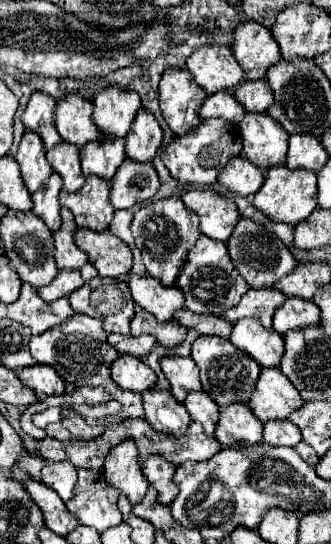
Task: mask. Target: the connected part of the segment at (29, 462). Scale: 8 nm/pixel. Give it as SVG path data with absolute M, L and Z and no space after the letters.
M23 452L21 454L21 458L17 460L17 464L21 464L21 466L25 466L25 470L29 470L31 474L33 474L33 478L37 478L37 480L41 480L41 466L43 466L43 460L39 458L39 456L29 456L27 452Z

